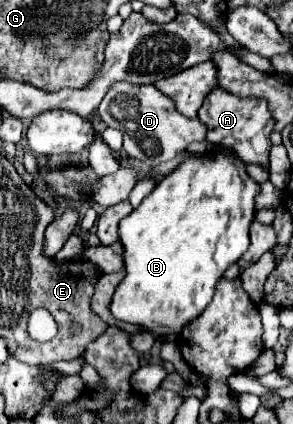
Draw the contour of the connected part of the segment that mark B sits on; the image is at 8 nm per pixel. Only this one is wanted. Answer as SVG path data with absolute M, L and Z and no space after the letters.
M217 150L205 158L189 158L173 174L165 176L119 224L125 278L119 282L111 298L111 314L117 320L141 326L145 332L159 338L177 336L185 324L209 306L223 272L237 262L243 252L247 252L257 192L259 184L247 176L243 162L231 150Z

